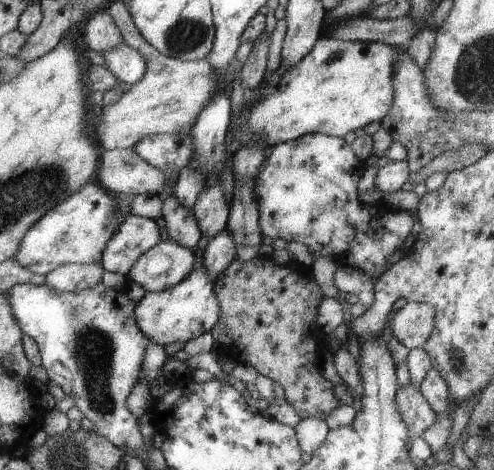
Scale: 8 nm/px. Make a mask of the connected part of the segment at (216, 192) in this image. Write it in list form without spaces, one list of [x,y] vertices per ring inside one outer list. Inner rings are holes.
[[[215,184],[202,191],[192,208],[200,232],[208,238],[219,236],[226,228],[229,205],[224,196],[223,186]]]

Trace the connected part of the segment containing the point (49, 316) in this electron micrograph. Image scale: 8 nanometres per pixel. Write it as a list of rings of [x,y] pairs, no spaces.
[[[102,281],[89,289],[65,293],[51,289],[46,283],[18,283],[7,292],[7,296],[11,314],[23,334],[35,340],[38,345],[41,365],[48,373],[49,381],[58,384],[66,396],[74,398],[75,406],[94,423],[94,431],[120,450],[139,450],[140,454],[152,450],[153,447],[145,443],[137,418],[127,406],[127,398],[139,379],[149,343],[146,335],[137,327],[134,316],[136,303],[127,295],[127,291],[104,286]]]

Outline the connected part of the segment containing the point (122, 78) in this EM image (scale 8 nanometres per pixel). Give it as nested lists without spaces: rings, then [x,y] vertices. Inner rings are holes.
[[[126,43],[105,50],[102,56],[103,66],[126,87],[137,83],[147,71],[147,62],[140,51],[131,49]]]

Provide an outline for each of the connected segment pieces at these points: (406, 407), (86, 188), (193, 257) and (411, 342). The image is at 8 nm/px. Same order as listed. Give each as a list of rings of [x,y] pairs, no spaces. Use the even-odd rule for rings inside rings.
[[[410,384],[407,388],[399,388],[395,403],[398,414],[406,425],[412,440],[420,437],[427,428],[435,423],[437,414],[414,385]]]
[[[96,180],[85,182],[73,195],[65,198],[52,207],[42,218],[39,218],[27,231],[20,241],[20,248],[14,255],[14,260],[31,273],[45,276],[57,266],[67,264],[87,265],[100,262],[103,250],[109,243],[110,237],[126,218],[117,212],[116,195],[106,191]]]
[[[161,240],[135,262],[128,281],[141,284],[147,292],[168,290],[186,279],[200,260],[194,250]]]
[[[407,303],[394,312],[389,323],[396,340],[412,350],[430,338],[435,327],[435,310],[426,303]]]

